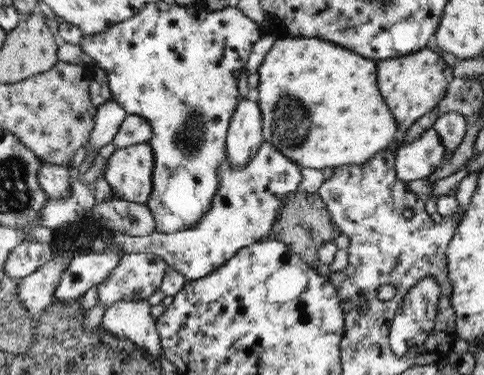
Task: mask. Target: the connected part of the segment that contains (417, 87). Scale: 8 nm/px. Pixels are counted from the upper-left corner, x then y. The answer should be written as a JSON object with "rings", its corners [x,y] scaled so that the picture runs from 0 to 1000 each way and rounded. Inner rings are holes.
{"rings":[[[872,131],[835,152],[804,155],[785,163],[785,240],[802,261],[802,283],[826,331],[826,352],[837,352],[880,299],[888,299],[924,251],[934,208],[934,181],[921,176],[909,144],[890,131]]]}

